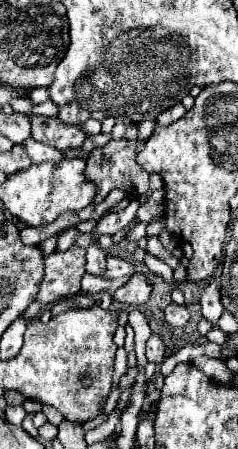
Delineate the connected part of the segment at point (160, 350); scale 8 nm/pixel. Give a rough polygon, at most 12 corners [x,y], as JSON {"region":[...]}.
{"region":[[163,338],[147,340],[147,362],[161,364],[167,358]]}

